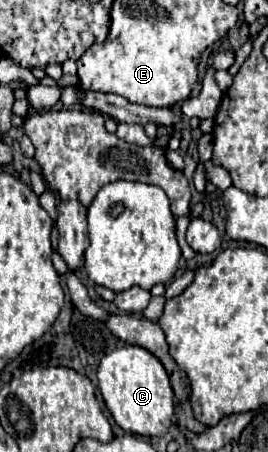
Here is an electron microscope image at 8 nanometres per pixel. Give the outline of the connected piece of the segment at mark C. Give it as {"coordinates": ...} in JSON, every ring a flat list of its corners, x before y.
{"coordinates":[[123,346,99,362,99,390,117,426,139,436,163,436,175,418,175,396,163,364,141,346]]}

